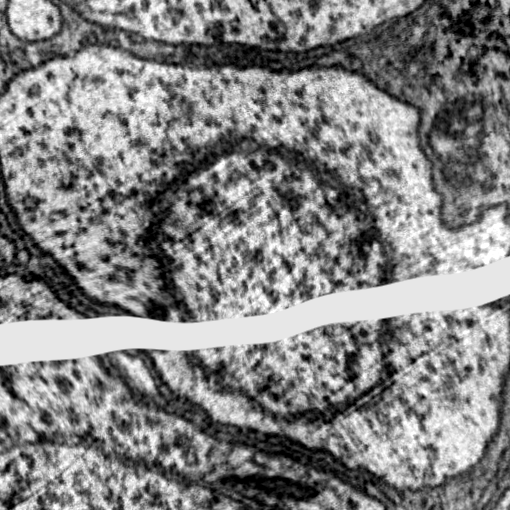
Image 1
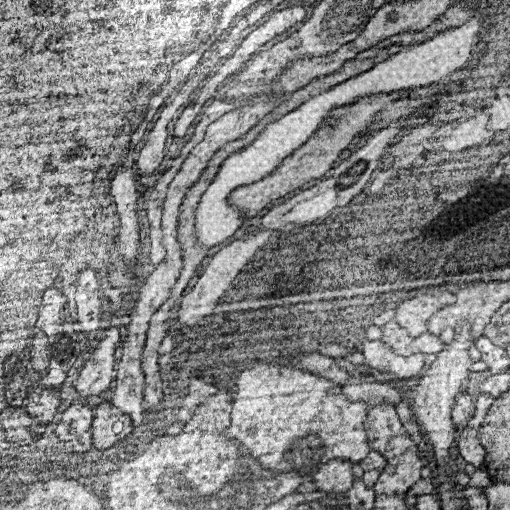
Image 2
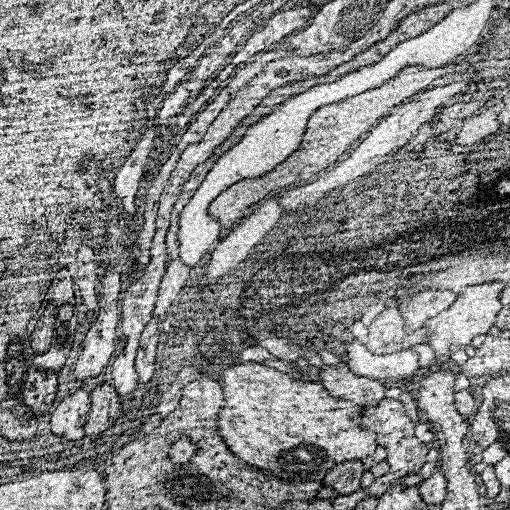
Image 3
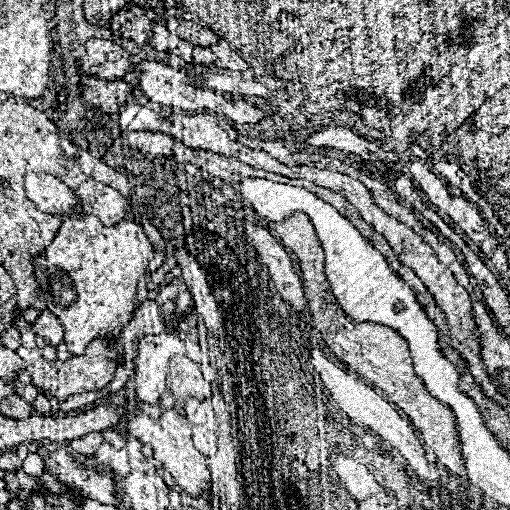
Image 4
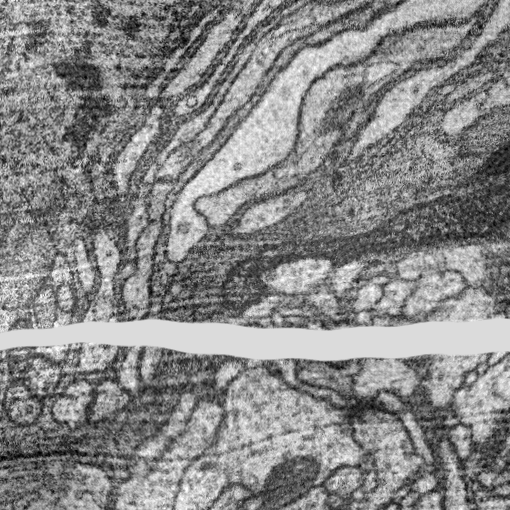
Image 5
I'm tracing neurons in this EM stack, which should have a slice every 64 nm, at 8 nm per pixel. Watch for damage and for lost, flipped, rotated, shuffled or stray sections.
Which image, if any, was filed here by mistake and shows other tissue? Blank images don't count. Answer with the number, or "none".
1

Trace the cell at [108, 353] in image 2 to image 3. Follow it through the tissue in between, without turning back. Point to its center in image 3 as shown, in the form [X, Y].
[98, 344]

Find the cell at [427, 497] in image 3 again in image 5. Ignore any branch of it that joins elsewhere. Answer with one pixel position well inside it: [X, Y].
[431, 507]

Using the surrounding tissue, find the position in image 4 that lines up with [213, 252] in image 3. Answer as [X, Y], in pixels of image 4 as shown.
[257, 219]

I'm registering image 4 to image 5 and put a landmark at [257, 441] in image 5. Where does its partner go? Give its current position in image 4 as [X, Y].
[93, 249]

